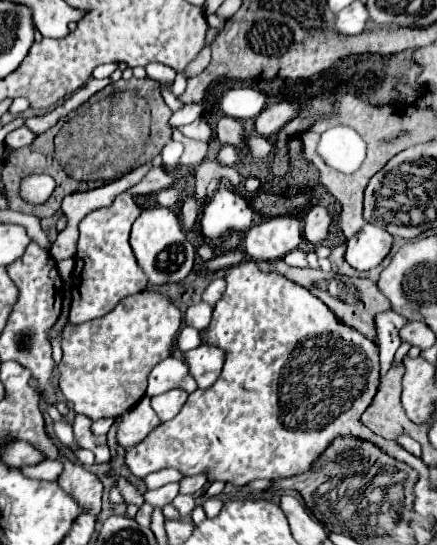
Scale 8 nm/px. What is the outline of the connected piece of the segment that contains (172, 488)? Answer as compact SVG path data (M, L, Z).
M168 483L160 489L148 489L144 493L144 501L150 503L152 507L164 507L168 503L172 503L172 499L178 495L178 483Z

